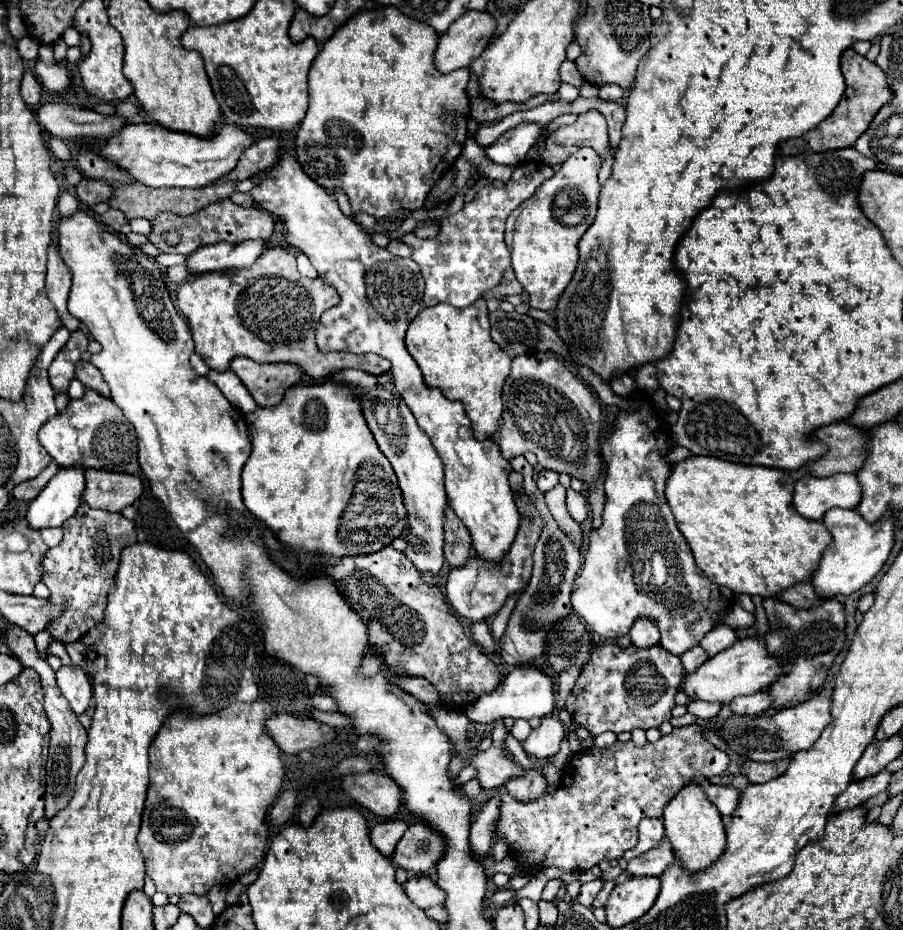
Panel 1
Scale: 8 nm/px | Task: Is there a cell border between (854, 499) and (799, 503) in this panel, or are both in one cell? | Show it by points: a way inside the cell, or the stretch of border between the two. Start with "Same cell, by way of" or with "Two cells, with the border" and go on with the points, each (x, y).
Same cell, by way of (812, 499)

